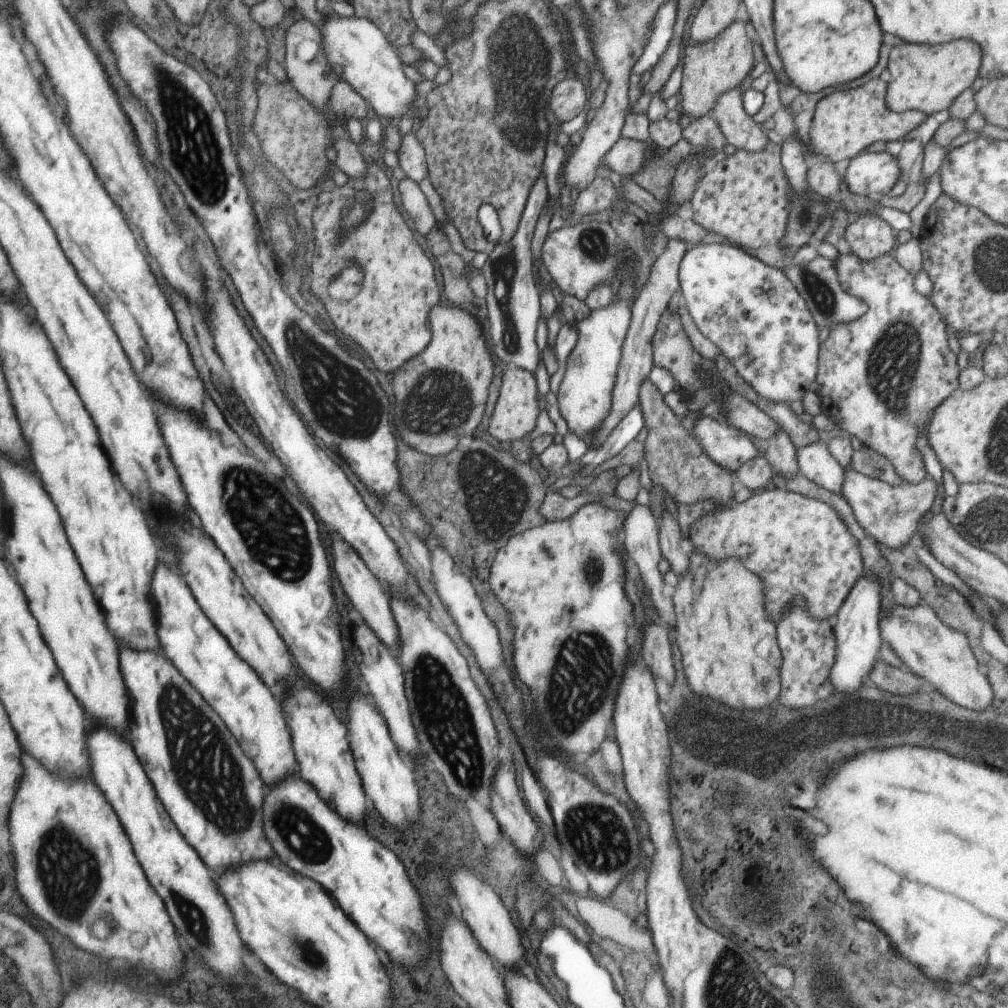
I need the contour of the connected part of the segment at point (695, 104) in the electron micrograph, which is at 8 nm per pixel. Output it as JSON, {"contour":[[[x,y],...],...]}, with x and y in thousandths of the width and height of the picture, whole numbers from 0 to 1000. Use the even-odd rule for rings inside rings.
{"contour":[[[733,18],[728,20],[718,32],[700,44],[686,43],[682,46],[677,58],[678,73],[674,91],[677,93],[677,107],[687,117],[703,114],[710,99],[722,89],[730,87],[746,69],[746,42],[740,36],[736,22],[738,20]]]}

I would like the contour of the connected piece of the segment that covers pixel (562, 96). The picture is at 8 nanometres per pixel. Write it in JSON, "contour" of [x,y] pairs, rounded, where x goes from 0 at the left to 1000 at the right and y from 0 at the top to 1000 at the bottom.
{"contour":[[[568,75],[561,77],[552,84],[546,107],[556,123],[571,117],[582,107],[583,93],[579,87],[579,83]]]}

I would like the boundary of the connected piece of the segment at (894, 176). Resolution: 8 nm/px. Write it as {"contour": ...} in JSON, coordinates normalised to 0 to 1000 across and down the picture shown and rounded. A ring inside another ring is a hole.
{"contour":[[[857,151],[844,158],[836,179],[847,192],[882,193],[893,179],[894,171],[892,158],[882,151]]]}

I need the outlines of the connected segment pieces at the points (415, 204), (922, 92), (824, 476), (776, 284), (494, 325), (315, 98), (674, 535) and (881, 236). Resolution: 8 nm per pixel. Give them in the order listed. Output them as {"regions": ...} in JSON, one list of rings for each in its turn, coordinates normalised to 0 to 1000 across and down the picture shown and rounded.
{"regions":[[[[401,176],[396,179],[396,189],[399,206],[409,216],[413,228],[422,235],[430,233],[434,229],[435,219],[415,182]]],[[[948,40],[937,46],[897,42],[885,48],[880,67],[883,71],[881,106],[889,112],[911,109],[924,114],[941,109],[958,87],[964,85],[972,67],[972,46],[964,40]]],[[[813,436],[790,444],[790,458],[796,472],[823,488],[834,490],[838,464],[823,450],[821,439]]],[[[694,241],[691,244],[684,245],[674,262],[674,281],[675,288],[677,290],[677,302],[680,303],[687,318],[690,321],[690,324],[702,337],[715,347],[716,353],[732,367],[732,371],[736,373],[736,377],[740,377],[748,389],[754,391],[756,395],[764,397],[764,399],[776,399],[776,401],[785,402],[786,399],[792,399],[796,397],[802,387],[806,387],[806,381],[810,377],[810,367],[812,367],[812,343],[813,343],[813,337],[812,337],[812,325],[810,325],[810,319],[806,315],[800,300],[796,294],[790,289],[790,286],[780,275],[775,267],[761,263],[751,255],[748,255],[745,249],[740,248],[737,245],[728,246],[728,244],[722,244],[722,242],[699,242]]],[[[537,173],[526,188],[526,196],[512,232],[508,234],[506,240],[493,240],[491,247],[484,252],[483,260],[476,266],[484,285],[481,295],[488,347],[491,348],[494,358],[502,364],[507,361],[526,367],[528,370],[531,370],[536,363],[536,345],[532,341],[532,325],[536,317],[536,296],[534,295],[535,286],[528,272],[530,256],[527,250],[527,238],[532,220],[546,196],[542,176]]],[[[301,19],[294,22],[286,31],[284,40],[284,69],[286,77],[310,105],[323,109],[329,101],[329,92],[332,86],[340,80],[339,75],[331,69],[325,60],[323,42],[319,30],[310,20]]],[[[663,506],[657,508],[652,519],[653,538],[658,553],[668,563],[672,571],[677,571],[683,567],[683,558],[685,558],[684,542],[682,536],[677,534],[672,515],[668,514]]],[[[858,213],[843,220],[838,228],[838,236],[844,250],[857,260],[881,252],[891,242],[889,230],[870,213]]]]}

